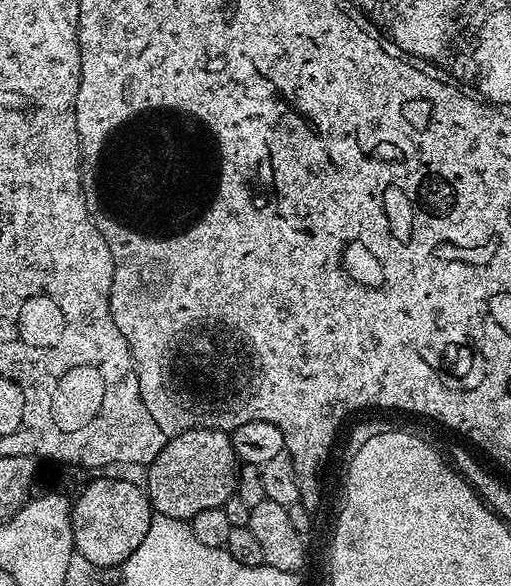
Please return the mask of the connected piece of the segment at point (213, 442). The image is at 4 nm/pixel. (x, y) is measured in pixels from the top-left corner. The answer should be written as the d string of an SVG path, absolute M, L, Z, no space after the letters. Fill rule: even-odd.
M190 430L184 434L174 435L159 455L146 467L145 474L151 483L146 483L147 498L151 502L152 511L161 516L190 520L197 512L205 512L205 508L217 508L225 504L237 490L237 459L231 444L231 435L226 430Z

